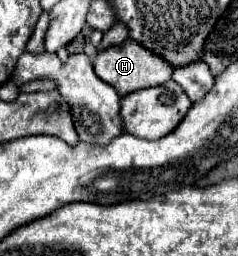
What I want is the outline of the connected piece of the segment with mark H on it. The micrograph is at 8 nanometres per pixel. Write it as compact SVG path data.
M130 38L118 46L98 50L98 54L94 58L94 72L98 74L98 78L112 84L120 96L124 96L132 90L160 86L172 78L172 70L174 70L172 64L166 64L166 60L162 56L158 56L156 52L144 48L142 44L138 44L136 40L130 40Z

